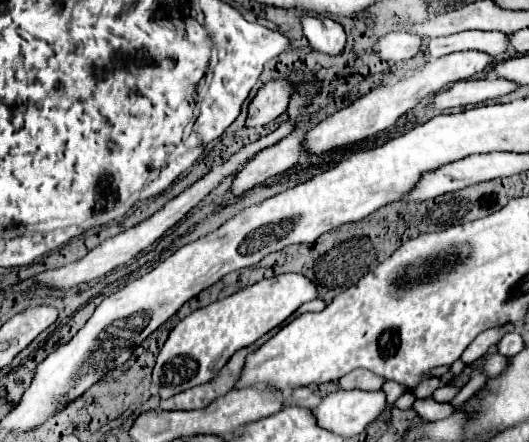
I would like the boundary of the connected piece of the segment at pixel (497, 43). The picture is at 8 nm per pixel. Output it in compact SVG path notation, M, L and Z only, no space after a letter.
M460 31L446 37L434 37L428 41L432 57L442 57L454 51L482 51L492 57L508 51L506 33L500 31Z

